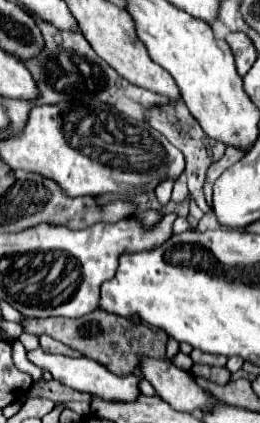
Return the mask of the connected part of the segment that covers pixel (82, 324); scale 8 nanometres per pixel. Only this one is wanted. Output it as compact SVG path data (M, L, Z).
M95 310L91 314L85 314L81 318L45 318L45 320L29 320L23 324L27 332L41 336L47 334L75 350L79 350L83 356L93 358L101 362L105 368L109 368L117 376L127 376L137 368L137 362L141 356L159 358L159 354L165 354L167 348L167 334L161 330L151 330L145 324L137 324L129 318L121 318L115 314L107 314L103 310Z

